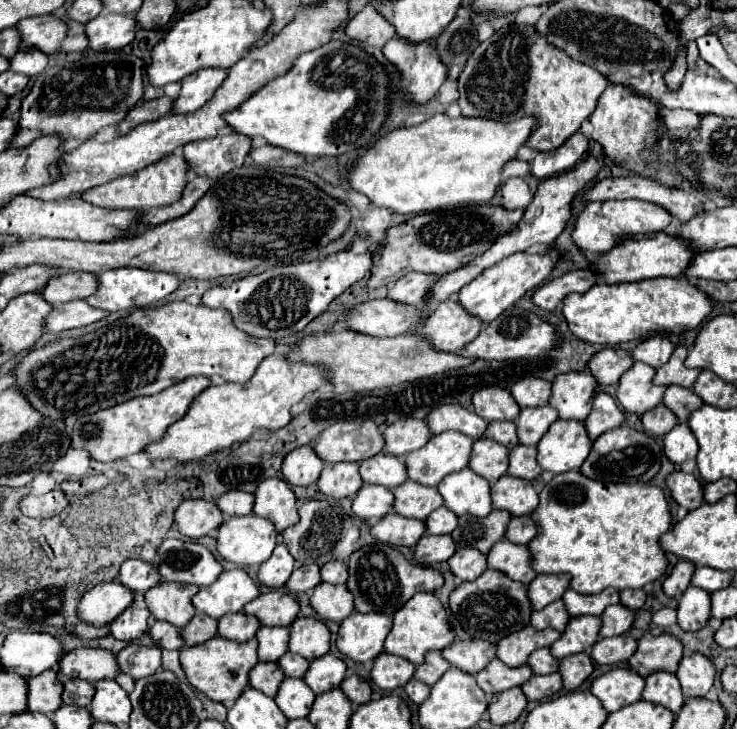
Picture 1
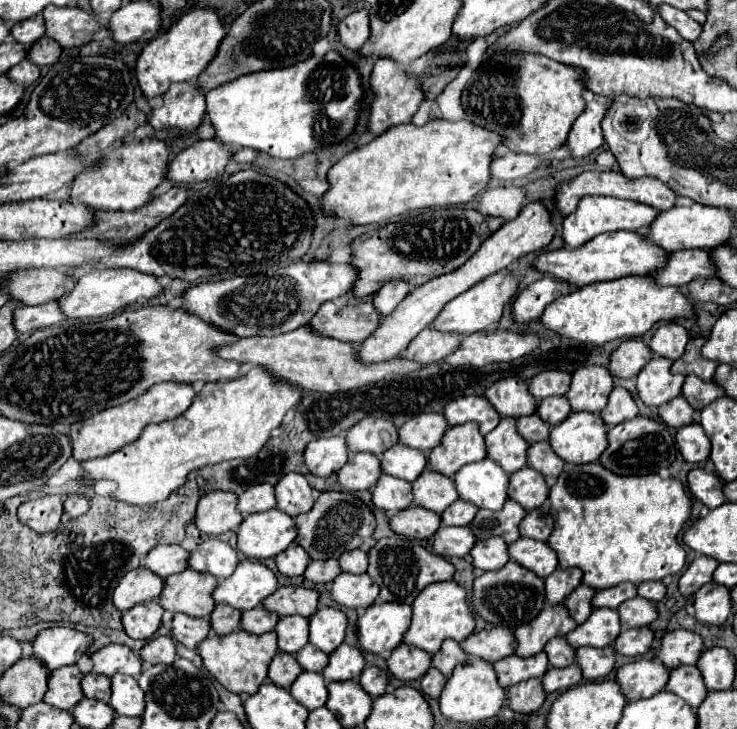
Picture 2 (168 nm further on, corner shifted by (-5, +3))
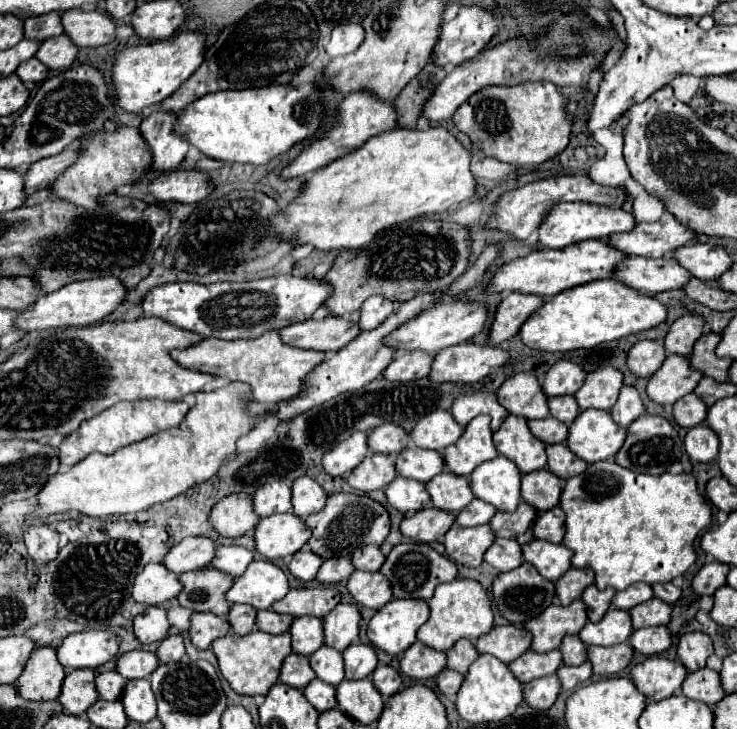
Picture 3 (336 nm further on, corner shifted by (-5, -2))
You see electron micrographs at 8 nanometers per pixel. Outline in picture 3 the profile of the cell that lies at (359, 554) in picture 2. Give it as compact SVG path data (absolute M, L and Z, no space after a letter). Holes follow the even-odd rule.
M363 546L363 548L357 548L353 552L353 564L357 570L369 570L369 572L377 572L381 568L381 564L385 562L385 554L381 550L381 546Z

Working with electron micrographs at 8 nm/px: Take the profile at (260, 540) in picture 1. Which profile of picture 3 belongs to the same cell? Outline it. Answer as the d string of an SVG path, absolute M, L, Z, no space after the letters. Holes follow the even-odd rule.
M291 512L267 516L255 528L257 550L269 560L293 556L307 544L309 536L311 530L307 528L305 520Z

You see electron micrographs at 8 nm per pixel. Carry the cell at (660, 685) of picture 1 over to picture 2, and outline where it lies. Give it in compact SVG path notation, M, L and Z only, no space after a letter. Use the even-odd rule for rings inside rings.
M681 665L669 673L669 681L665 685L665 691L675 693L677 697L685 699L693 709L701 705L701 701L707 697L707 689L703 685L703 677L697 667L693 665Z

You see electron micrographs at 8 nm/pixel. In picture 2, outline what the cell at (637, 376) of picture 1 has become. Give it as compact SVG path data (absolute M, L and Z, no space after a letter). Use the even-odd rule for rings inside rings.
M653 357L637 375L637 395L645 405L663 405L681 393L683 375L673 375L671 361Z

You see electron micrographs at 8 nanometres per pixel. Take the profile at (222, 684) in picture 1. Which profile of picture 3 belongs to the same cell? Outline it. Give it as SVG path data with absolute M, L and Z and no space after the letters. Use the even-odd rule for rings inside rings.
M253 630L245 636L229 634L223 638L217 638L211 644L217 660L219 660L219 670L223 678L231 684L231 688L237 694L247 694L247 696L257 696L257 694L267 694L269 688L279 680L281 664L285 656L291 654L291 636L289 632L285 634L267 634L261 630Z

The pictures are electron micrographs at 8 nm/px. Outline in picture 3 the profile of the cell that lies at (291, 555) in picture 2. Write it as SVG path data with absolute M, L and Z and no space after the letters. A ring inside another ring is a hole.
M305 546L305 548L301 548L301 550L293 556L293 560L289 562L289 570L291 570L291 574L293 574L295 578L313 580L313 578L317 576L317 572L319 572L321 564L323 564L323 558L317 556L317 554L313 554L313 552Z

